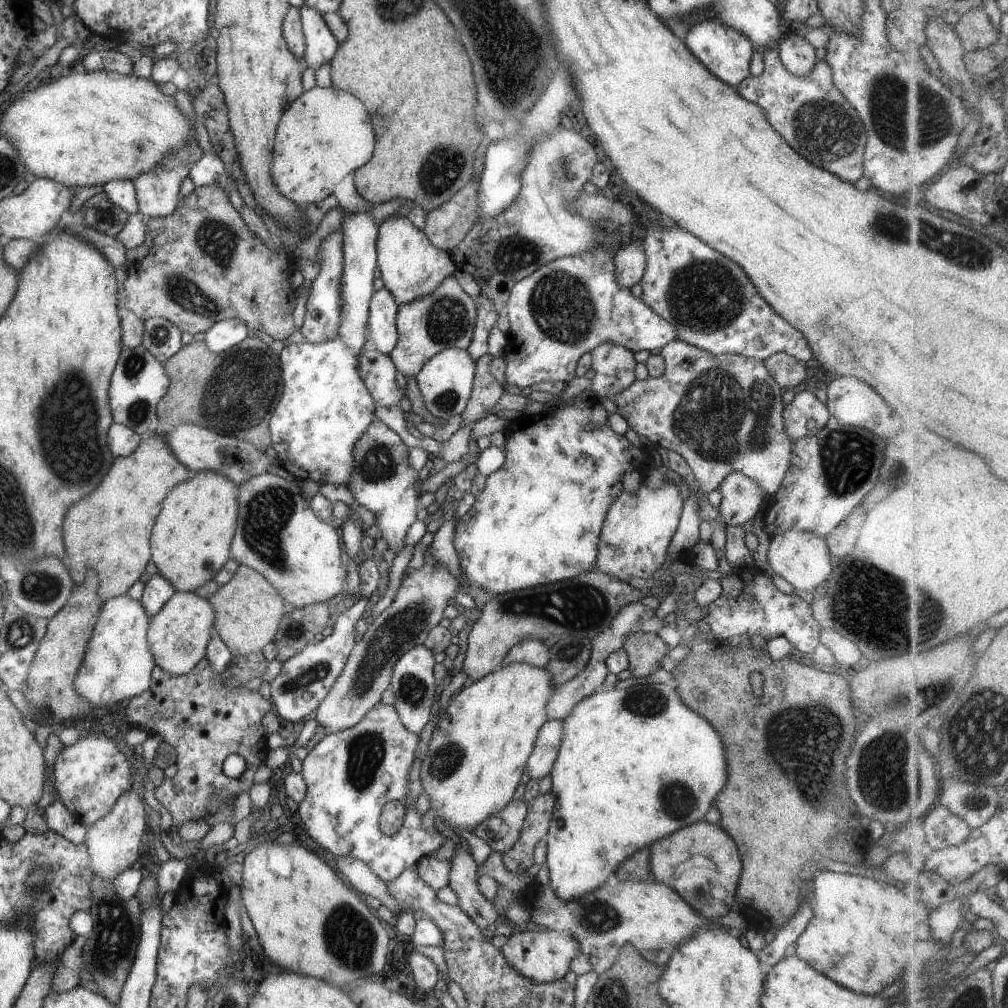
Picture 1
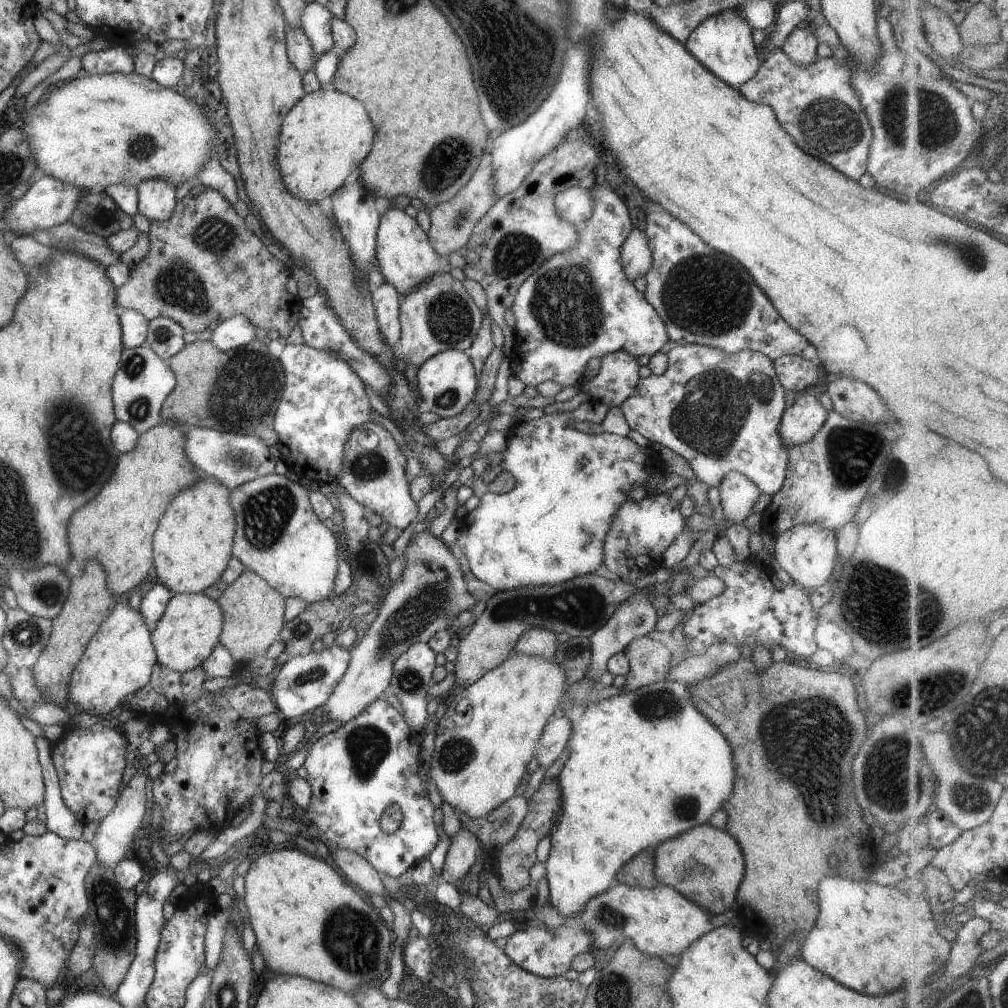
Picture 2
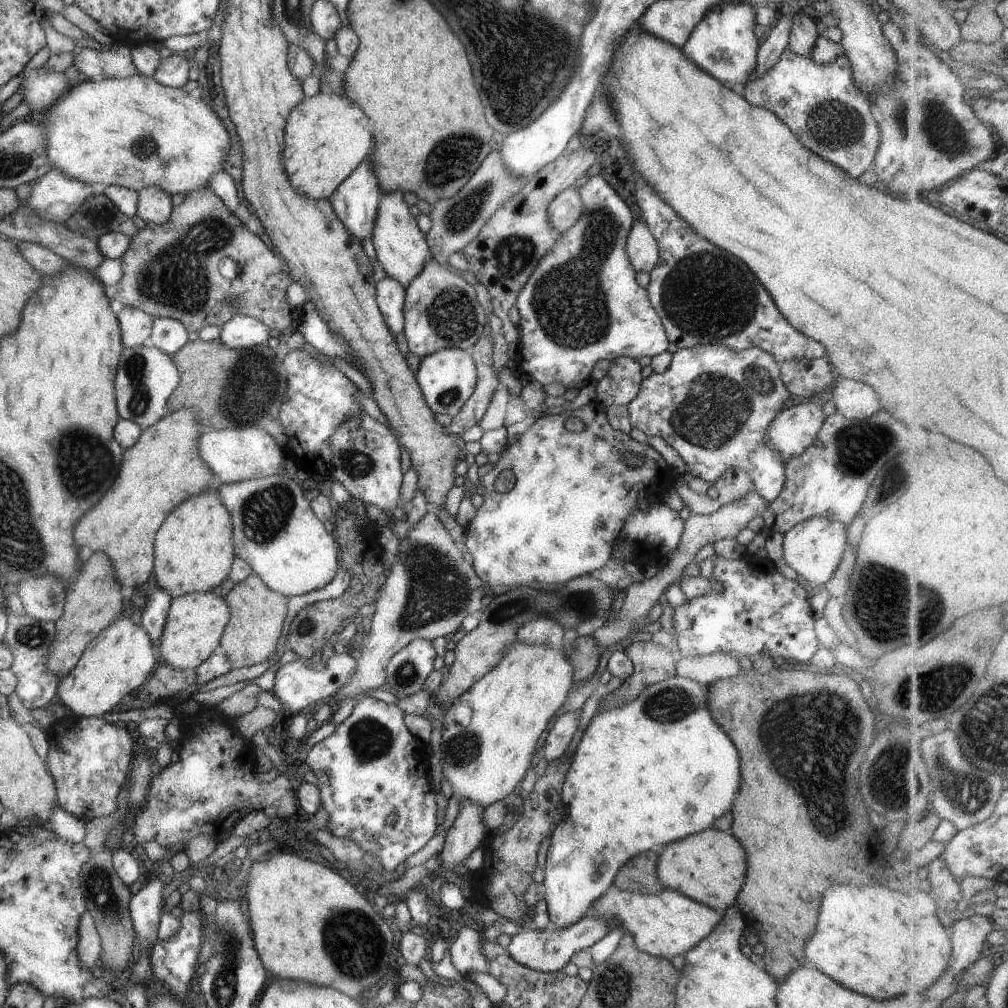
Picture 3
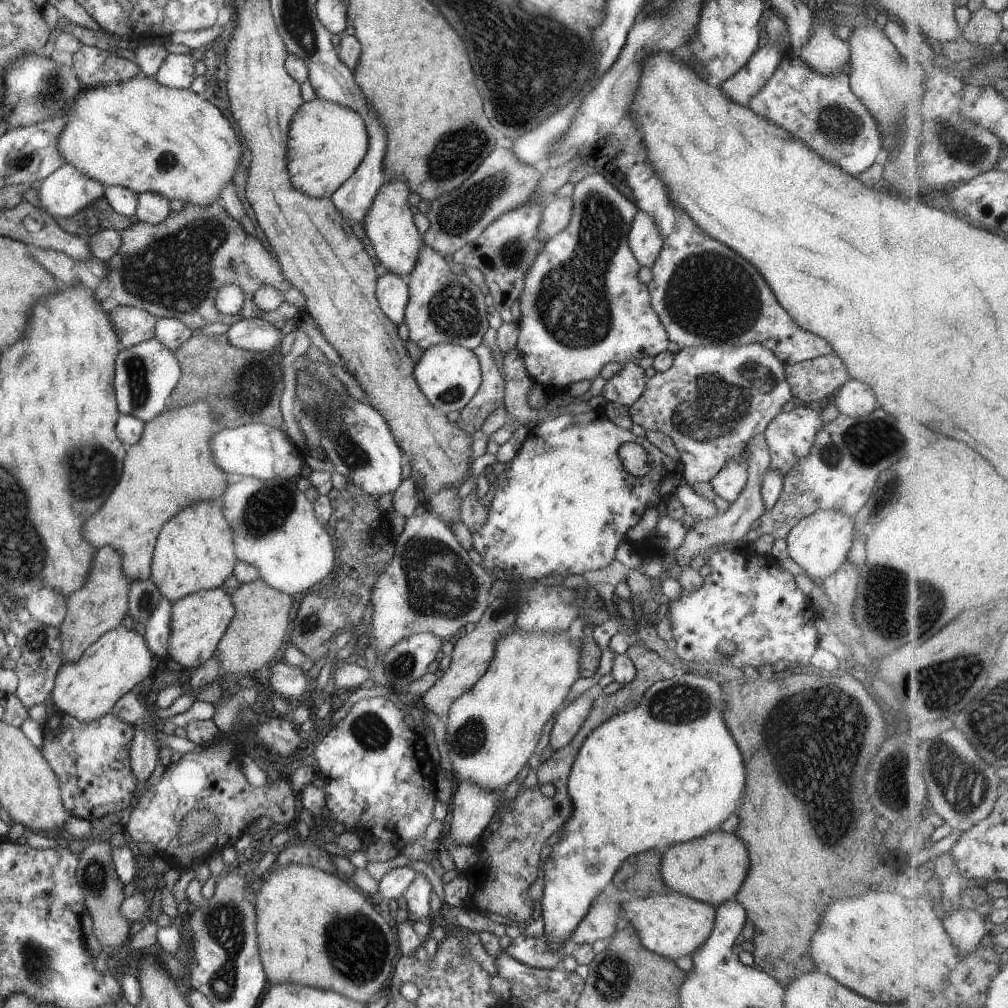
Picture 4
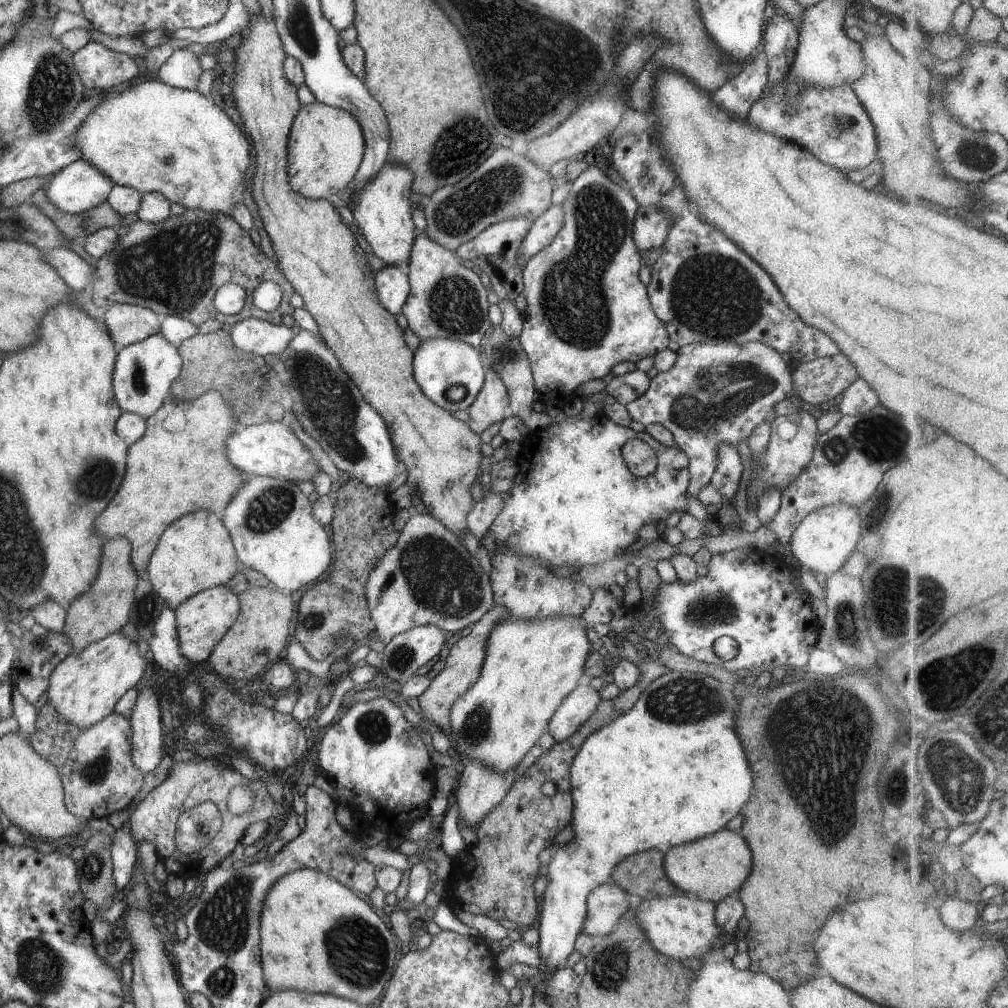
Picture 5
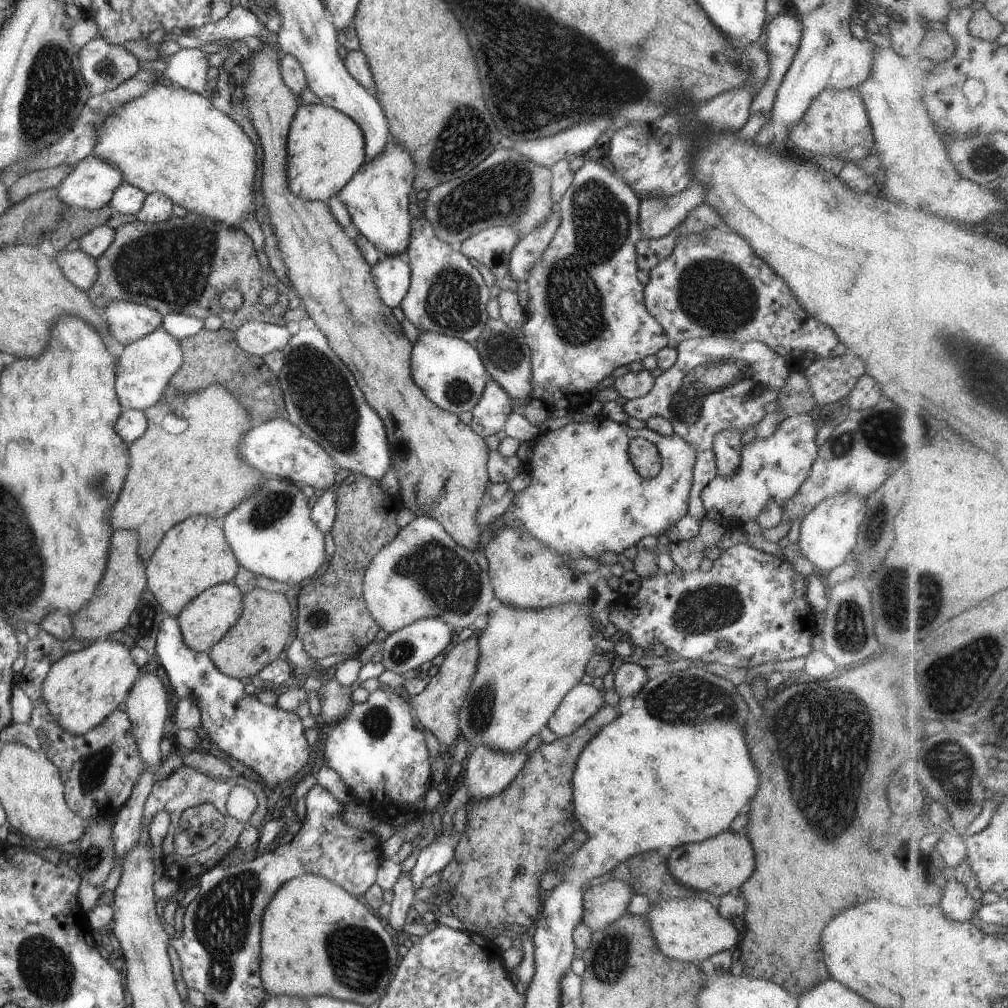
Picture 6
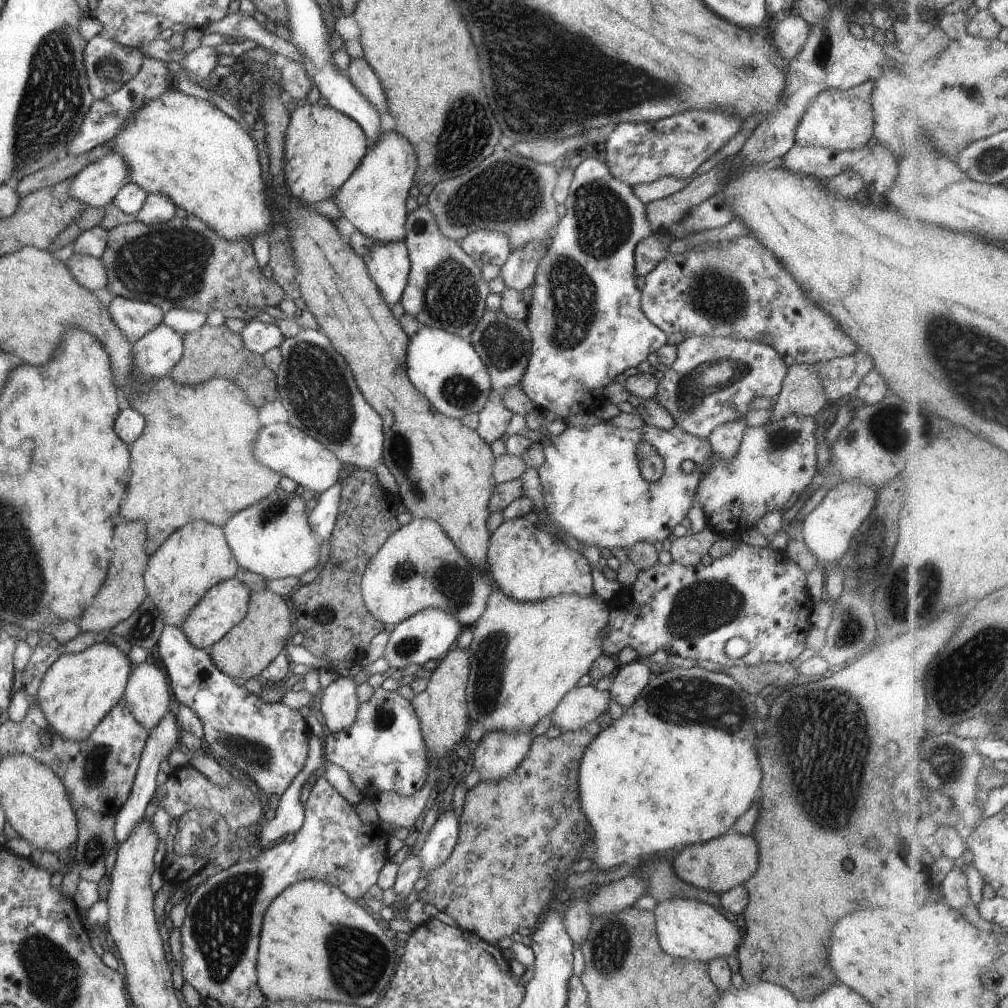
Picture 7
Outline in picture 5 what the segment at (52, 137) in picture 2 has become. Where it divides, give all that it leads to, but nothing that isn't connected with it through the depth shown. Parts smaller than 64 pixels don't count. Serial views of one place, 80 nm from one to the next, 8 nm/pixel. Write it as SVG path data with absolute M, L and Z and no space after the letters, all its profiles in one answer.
M145 80L140 84L131 84L131 86L124 85L104 94L100 103L84 117L84 121L75 129L75 136L75 146L80 152L80 158L87 161L94 169L99 169L100 173L106 174L114 185L131 187L140 193L155 191L161 193L170 203L181 204L186 209L201 209L208 213L223 213L230 216L234 204L237 202L233 199L233 191L239 185L244 187L241 182L243 182L243 174L249 166L249 144L239 131L239 127L223 114L223 110L219 110L208 96L201 95L196 90L188 91L172 87L157 82L157 80Z

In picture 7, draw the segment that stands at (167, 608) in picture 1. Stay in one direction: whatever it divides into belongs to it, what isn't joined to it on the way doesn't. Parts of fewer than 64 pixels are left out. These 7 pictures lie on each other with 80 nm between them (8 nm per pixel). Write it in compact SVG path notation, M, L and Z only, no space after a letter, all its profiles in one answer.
M237 576L214 584L189 611L180 626L181 632L193 646L207 650L245 616L250 594L248 586Z

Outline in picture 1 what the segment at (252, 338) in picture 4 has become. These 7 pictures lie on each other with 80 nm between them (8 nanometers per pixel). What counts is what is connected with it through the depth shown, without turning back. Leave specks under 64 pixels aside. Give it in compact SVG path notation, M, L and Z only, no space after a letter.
M238 318L223 319L205 331L203 342L211 352L220 353L239 345L249 334L247 330L248 328Z

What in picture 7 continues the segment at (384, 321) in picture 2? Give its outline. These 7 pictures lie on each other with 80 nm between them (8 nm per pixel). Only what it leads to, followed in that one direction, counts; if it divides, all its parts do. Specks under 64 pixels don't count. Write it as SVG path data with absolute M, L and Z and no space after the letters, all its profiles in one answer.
M375 241L368 255L361 258L387 305L391 306L399 301L410 267L404 242Z

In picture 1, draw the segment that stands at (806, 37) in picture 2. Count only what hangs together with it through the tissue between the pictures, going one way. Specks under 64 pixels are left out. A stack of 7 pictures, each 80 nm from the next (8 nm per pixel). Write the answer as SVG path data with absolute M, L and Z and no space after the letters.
M801 29L786 31L776 46L779 62L791 76L801 78L816 64L815 48L803 39Z

